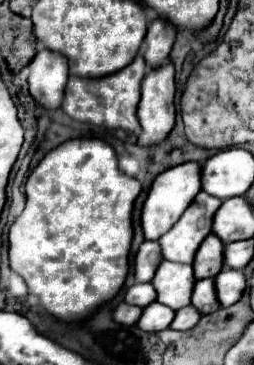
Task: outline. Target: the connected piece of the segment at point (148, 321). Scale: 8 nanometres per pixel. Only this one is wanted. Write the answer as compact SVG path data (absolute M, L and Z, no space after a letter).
M158 301L150 303L144 311L142 311L142 317L138 321L138 327L140 329L146 329L146 331L164 331L166 327L170 327L170 323L174 321L174 315L176 311L166 307L166 305L160 305Z

